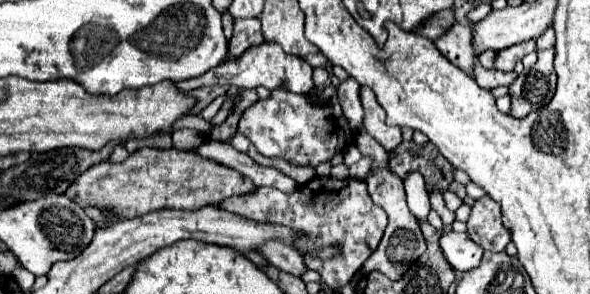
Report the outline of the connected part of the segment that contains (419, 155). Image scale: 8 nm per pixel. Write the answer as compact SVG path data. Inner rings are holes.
M406 143L404 145L406 151L394 151L394 157L390 159L390 171L398 177L406 177L410 171L420 171L426 181L432 185L432 209L442 217L446 229L450 229L452 221L454 221L454 213L446 209L444 205L444 197L442 191L450 187L450 183L454 181L454 167L444 161L442 153L438 151L438 147L434 143L426 143L426 145L418 145L418 143Z

